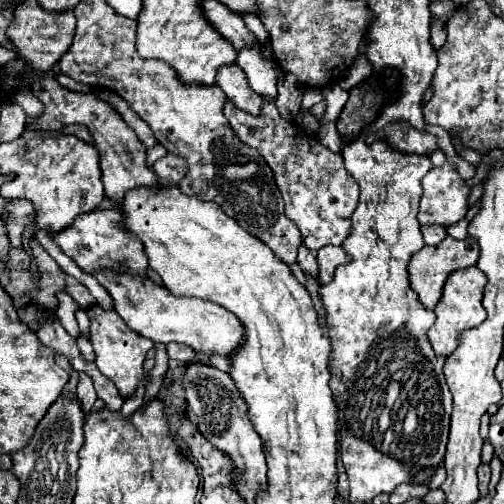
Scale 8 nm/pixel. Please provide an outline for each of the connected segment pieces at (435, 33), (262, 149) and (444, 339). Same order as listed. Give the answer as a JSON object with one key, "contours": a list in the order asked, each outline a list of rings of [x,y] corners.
{"contours":[[[[441,19],[431,21],[431,43],[435,49],[439,49],[445,43],[445,23]]],[[[227,99],[223,113],[237,137],[255,147],[261,157],[267,159],[267,165],[273,169],[277,187],[283,195],[285,211],[299,227],[303,243],[313,251],[325,245],[341,245],[349,235],[351,213],[359,203],[359,185],[345,171],[343,157],[327,149],[323,143],[317,145],[317,141],[307,137],[301,127],[295,127],[291,121],[283,121],[281,113],[277,113],[277,107],[269,101],[261,107],[261,115],[253,117],[251,113],[239,111]]],[[[467,267],[467,269],[459,269],[455,273],[451,273],[447,277],[447,283],[443,287],[443,297],[439,299],[437,307],[435,307],[435,323],[431,325],[431,329],[427,331],[427,337],[433,345],[433,351],[437,355],[443,355],[443,357],[449,357],[451,353],[455,353],[455,349],[459,347],[459,337],[465,329],[471,329],[471,327],[477,327],[485,321],[485,309],[481,305],[481,299],[483,299],[483,291],[485,291],[485,285],[487,285],[487,279],[485,275],[477,269],[477,267]]]]}

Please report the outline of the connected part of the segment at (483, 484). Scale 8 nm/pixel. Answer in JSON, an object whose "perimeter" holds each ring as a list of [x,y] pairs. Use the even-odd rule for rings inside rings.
{"perimeter":[[[481,463],[477,469],[477,475],[479,475],[479,497],[485,497],[489,493],[487,485],[489,485],[489,477],[491,477],[491,467],[487,463]]]}

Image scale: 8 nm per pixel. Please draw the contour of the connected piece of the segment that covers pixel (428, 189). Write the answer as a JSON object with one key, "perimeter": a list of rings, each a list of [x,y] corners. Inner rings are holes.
{"perimeter":[[[447,161],[441,167],[433,167],[423,177],[423,197],[419,203],[421,225],[449,227],[465,219],[469,211],[469,187]]]}

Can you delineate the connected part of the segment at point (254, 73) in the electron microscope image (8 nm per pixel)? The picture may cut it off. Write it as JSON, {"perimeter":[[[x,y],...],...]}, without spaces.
{"perimeter":[[[257,43],[237,51],[237,65],[245,71],[255,93],[261,93],[261,97],[269,99],[277,97],[277,67],[273,61],[263,57]]]}

